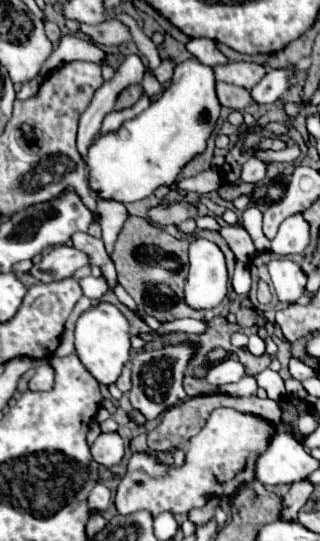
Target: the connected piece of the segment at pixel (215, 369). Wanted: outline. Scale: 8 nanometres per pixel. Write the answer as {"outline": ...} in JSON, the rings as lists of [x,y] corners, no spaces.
{"outline":[[[226,357],[224,361],[212,365],[206,375],[206,383],[222,387],[226,383],[236,383],[244,377],[244,365],[236,357]]]}

